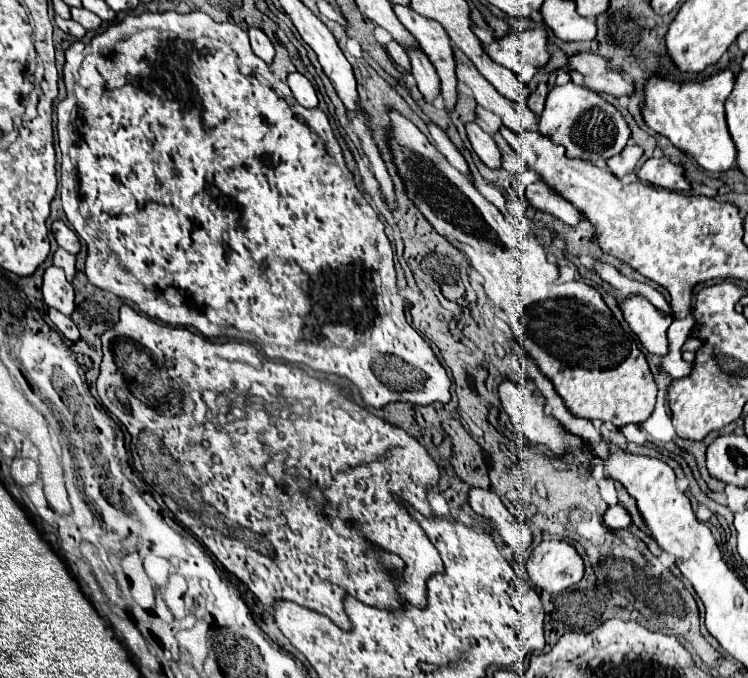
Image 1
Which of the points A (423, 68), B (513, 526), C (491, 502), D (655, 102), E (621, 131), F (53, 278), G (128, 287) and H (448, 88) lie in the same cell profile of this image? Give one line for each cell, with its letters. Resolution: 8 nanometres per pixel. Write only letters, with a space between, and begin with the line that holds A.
A
B C
D
E
F
G
H

